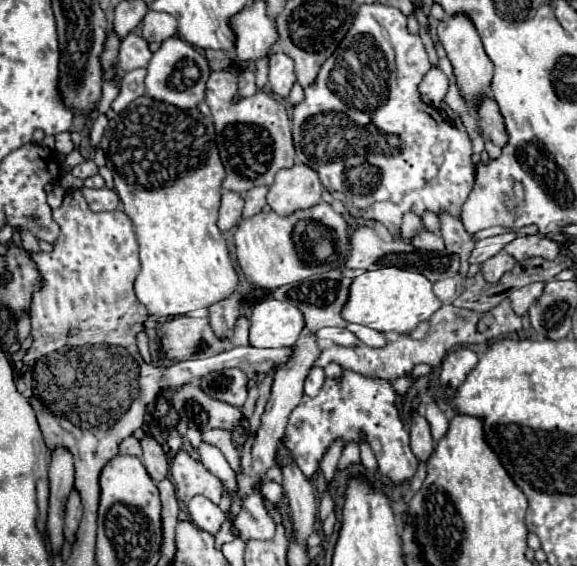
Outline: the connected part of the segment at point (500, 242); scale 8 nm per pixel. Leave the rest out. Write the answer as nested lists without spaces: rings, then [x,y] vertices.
[[[506,233],[506,235],[496,235],[496,237],[490,237],[490,239],[480,239],[476,241],[476,247],[468,259],[468,263],[476,263],[476,265],[482,265],[486,259],[498,255],[510,241],[516,239],[516,233]]]

